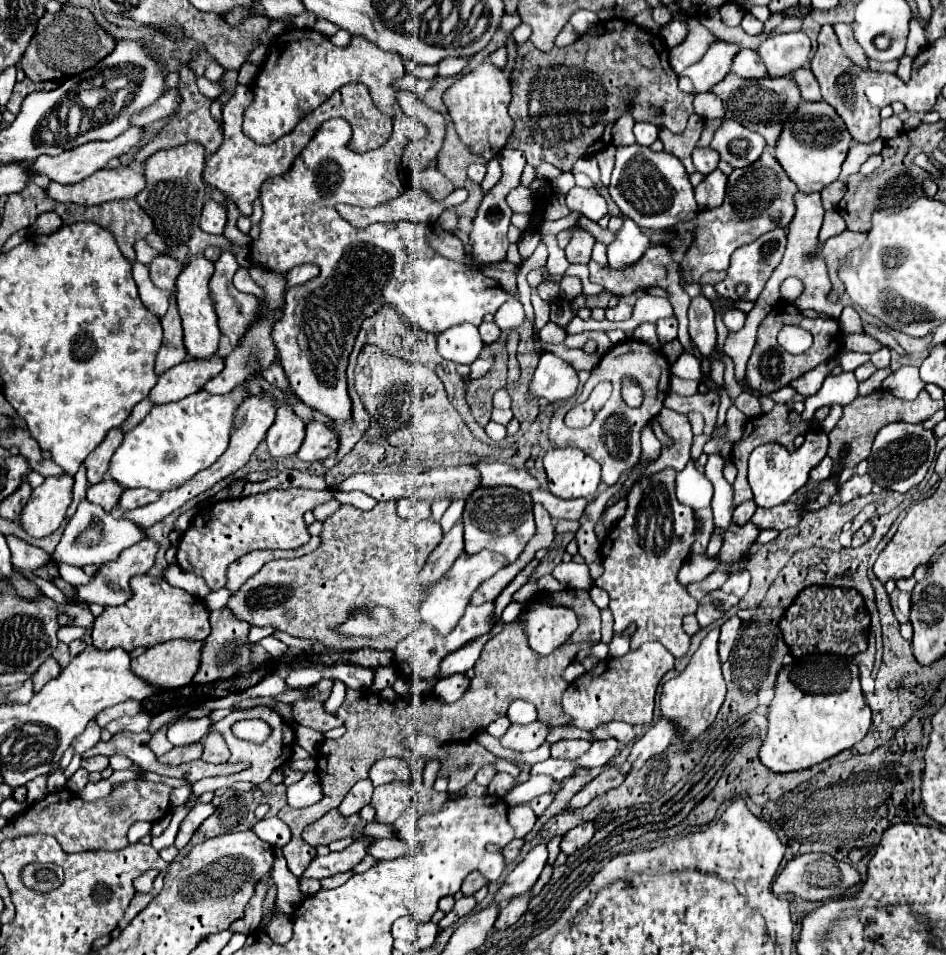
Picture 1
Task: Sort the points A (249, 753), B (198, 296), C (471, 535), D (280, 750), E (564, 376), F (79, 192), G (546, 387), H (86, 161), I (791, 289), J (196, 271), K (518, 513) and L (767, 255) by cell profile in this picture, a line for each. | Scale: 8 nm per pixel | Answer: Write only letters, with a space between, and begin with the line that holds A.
A D
B J
C K
E G
F
H
I
L

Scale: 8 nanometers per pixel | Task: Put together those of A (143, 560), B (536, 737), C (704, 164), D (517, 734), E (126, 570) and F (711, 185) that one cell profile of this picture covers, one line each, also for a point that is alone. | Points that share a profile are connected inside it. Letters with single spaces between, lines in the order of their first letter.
A E
B D
C
F

